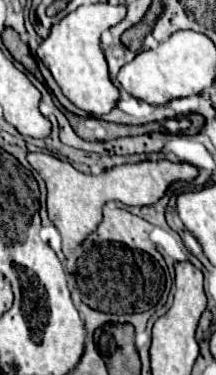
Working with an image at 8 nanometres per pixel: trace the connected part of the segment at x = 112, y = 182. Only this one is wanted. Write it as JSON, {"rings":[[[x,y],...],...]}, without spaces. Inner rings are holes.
{"rings":[[[29,153],[27,161],[31,167],[43,177],[47,185],[47,211],[49,219],[57,227],[62,237],[62,252],[66,259],[67,270],[73,272],[76,269],[75,261],[81,257],[83,249],[87,247],[85,242],[87,235],[95,231],[95,227],[103,219],[103,205],[107,201],[123,201],[129,207],[143,207],[157,203],[167,187],[177,179],[193,179],[197,177],[197,169],[189,163],[171,163],[171,161],[143,161],[135,165],[119,165],[109,171],[103,171],[101,175],[87,175],[79,173],[69,161],[61,161],[47,153]],[[121,197],[121,199],[119,199]],[[75,265],[75,269],[73,269]]]}

